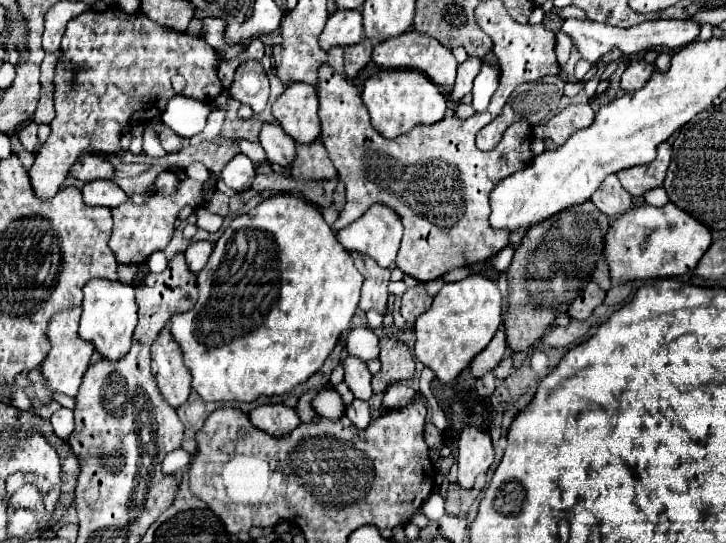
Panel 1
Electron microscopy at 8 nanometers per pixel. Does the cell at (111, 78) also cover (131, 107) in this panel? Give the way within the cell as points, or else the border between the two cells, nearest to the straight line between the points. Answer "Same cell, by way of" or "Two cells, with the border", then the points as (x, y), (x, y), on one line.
Same cell, by way of (124, 86), (131, 105)

